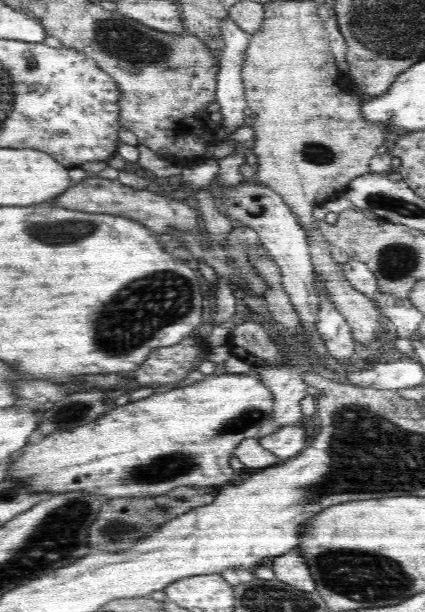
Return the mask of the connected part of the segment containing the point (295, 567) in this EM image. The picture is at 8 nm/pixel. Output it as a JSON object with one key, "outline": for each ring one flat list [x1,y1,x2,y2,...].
{"outline":[[297,549,290,550,287,554,274,557,272,569,275,573,275,578,285,584,289,584,305,592,317,591,315,579,311,575,309,565,307,565,305,557,301,555,301,551,297,551]]}

